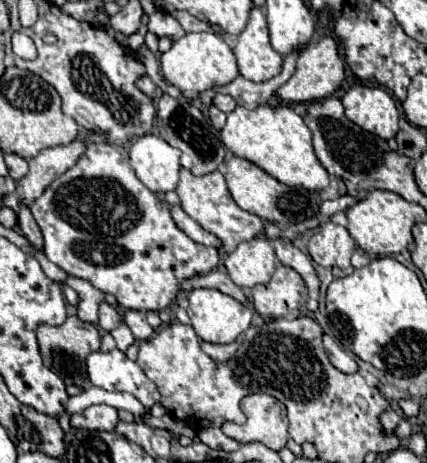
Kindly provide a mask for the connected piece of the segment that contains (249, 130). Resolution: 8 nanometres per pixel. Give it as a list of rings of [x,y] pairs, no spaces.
[[[236,106],[228,112],[220,140],[232,154],[256,162],[256,166],[288,186],[304,186],[306,190],[324,190],[328,186],[330,178],[314,154],[312,134],[290,106],[258,106],[254,110]]]

